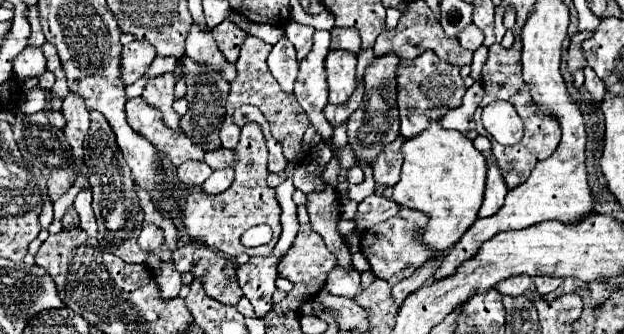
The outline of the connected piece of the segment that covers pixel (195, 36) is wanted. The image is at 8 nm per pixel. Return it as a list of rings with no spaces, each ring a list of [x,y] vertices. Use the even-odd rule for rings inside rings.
[[[195,21],[191,23],[191,31],[185,39],[185,53],[195,59],[197,63],[205,63],[207,67],[219,71],[227,81],[235,79],[235,65],[227,63],[227,59],[223,57],[223,53],[219,51],[215,39],[211,37],[211,31],[203,29],[201,25],[197,25]]]

